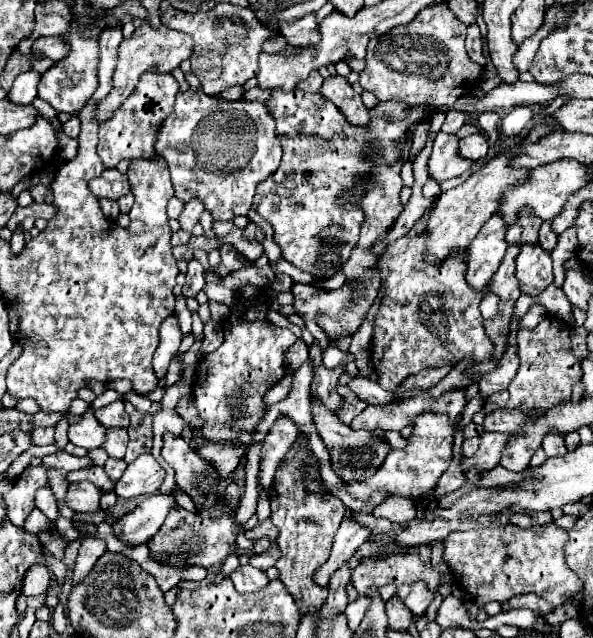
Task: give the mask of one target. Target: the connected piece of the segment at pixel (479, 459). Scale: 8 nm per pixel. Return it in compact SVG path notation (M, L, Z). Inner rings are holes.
M484 434L480 438L480 448L476 450L476 454L470 458L462 458L462 472L466 474L470 468L478 468L480 472L492 470L498 464L508 438L512 438L512 434Z

